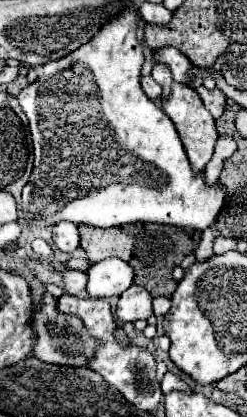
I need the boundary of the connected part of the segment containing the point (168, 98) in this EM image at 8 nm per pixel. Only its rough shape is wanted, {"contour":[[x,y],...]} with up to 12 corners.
{"contour":[[153,67],[161,109],[175,123],[193,171],[217,141],[215,119],[199,93]]}

